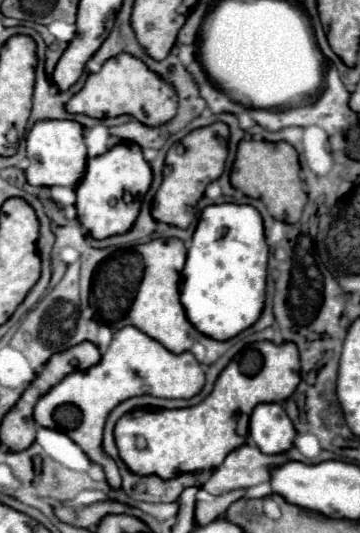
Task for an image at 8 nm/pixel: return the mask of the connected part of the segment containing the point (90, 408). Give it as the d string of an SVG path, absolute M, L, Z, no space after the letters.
M123 327L113 335L109 351L101 357L101 361L87 371L75 371L67 375L67 379L57 383L47 395L43 395L43 399L39 399L33 417L37 425L47 429L57 429L69 435L87 453L87 457L93 463L103 467L109 487L119 489L121 477L117 465L101 449L103 425L107 415L119 403L139 395L191 399L203 389L203 383L205 383L205 373L201 369L201 363L189 351L175 355L155 339L147 337L137 327Z

